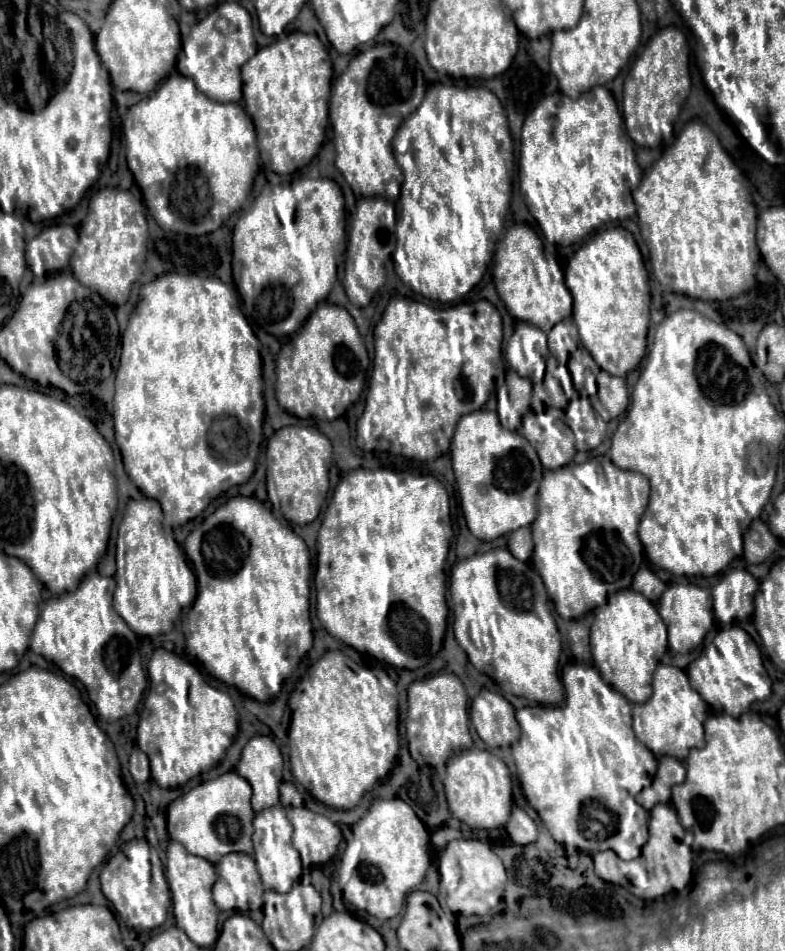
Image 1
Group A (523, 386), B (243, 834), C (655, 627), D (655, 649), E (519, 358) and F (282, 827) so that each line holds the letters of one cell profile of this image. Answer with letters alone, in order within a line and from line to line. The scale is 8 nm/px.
A
B
C D
E
F

